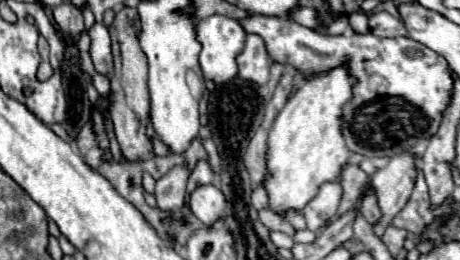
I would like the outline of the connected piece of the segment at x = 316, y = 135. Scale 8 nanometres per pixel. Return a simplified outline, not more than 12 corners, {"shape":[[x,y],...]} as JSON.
{"shape":[[348,62],[308,76],[268,136],[270,208],[302,210],[350,150]]}

